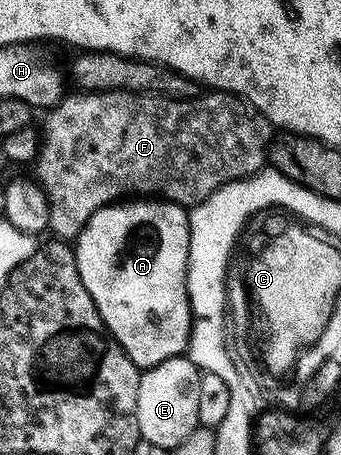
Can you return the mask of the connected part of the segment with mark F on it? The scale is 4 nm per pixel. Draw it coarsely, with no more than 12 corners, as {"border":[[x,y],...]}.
{"border":[[67,94],[32,163],[59,236],[267,166],[239,96]]}

